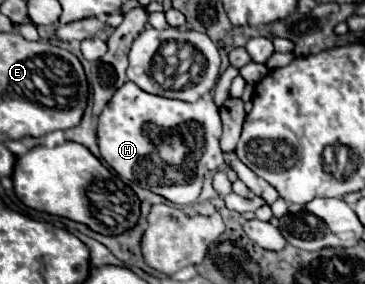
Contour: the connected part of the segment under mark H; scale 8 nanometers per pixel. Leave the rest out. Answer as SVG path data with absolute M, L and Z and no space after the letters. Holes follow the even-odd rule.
M126 82L110 98L108 106L98 116L96 142L102 158L118 172L120 178L146 188L154 194L164 196L172 204L194 204L202 192L202 180L208 170L218 170L222 166L222 152L218 146L222 134L222 124L218 116L218 106L212 96L204 96L198 102L180 102L164 96L154 96L140 90L134 82ZM162 124L174 126L176 140L184 148L184 158L180 164L168 164L166 152L158 156L158 148L164 150Z

